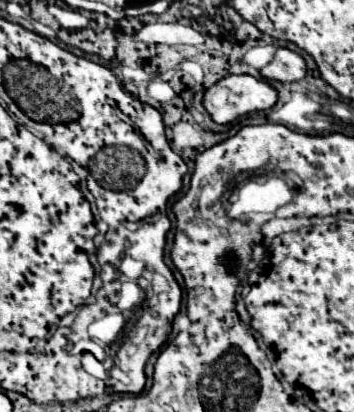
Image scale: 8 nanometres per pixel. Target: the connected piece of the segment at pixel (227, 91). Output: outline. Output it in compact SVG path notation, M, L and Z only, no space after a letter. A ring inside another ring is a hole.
M227 75L205 91L203 107L219 125L227 125L241 115L271 109L277 91L263 79L251 75Z

